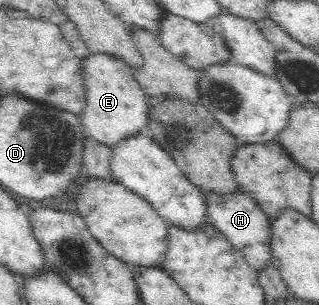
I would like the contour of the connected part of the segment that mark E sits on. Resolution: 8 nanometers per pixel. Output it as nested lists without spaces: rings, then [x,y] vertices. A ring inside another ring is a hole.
[[[89,53],[86,57],[80,58],[80,62],[84,105],[77,113],[77,118],[84,133],[110,147],[120,138],[146,128],[148,96],[134,78],[132,67],[111,53]]]

